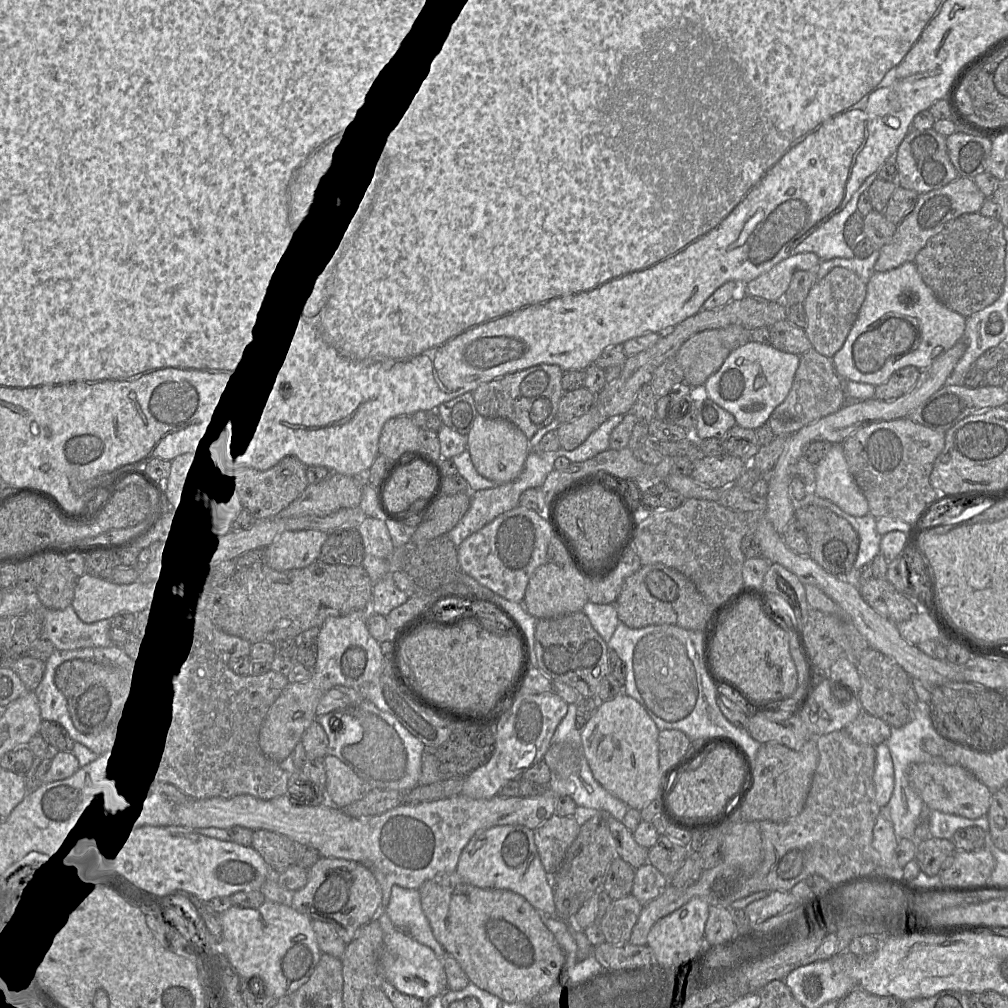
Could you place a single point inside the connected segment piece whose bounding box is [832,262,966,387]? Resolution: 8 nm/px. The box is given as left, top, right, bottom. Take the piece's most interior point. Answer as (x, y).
(901, 323)

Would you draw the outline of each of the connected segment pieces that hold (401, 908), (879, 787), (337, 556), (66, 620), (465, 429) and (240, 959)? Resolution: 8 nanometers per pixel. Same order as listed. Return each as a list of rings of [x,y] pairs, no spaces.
[[[393,885],[389,904],[384,911],[395,927],[431,948],[438,959],[444,960],[446,951],[436,940],[429,921],[422,910],[418,889]]]
[[[885,742],[875,746],[875,751],[875,799],[879,807],[884,807],[889,802],[893,792],[894,768],[890,751]]]
[[[340,529],[328,533],[318,560],[327,564],[361,566],[366,555],[357,529]]]
[[[73,607],[61,610],[42,609],[42,636],[52,642],[56,650],[108,647],[110,619],[93,623],[80,620]]]
[[[471,392],[440,404],[436,410],[445,426],[465,436],[470,432],[478,415]]]
[[[265,900],[258,908],[231,905],[221,913],[221,955],[225,955],[240,979],[260,976],[268,998],[291,996],[308,981],[322,954],[311,919],[293,906]]]

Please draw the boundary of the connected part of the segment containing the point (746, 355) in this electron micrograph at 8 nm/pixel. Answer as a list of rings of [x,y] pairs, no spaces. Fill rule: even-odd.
[[[750,340],[734,349],[720,369],[706,380],[703,396],[730,412],[737,425],[758,429],[767,424],[772,411],[786,399],[799,362],[800,355],[780,351],[771,344]]]

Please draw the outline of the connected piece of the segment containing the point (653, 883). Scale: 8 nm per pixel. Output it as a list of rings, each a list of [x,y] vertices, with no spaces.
[[[650,863],[635,870],[631,894],[642,906],[657,898],[666,888],[669,879]]]

